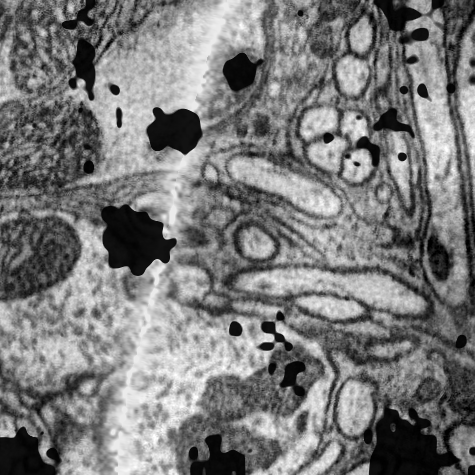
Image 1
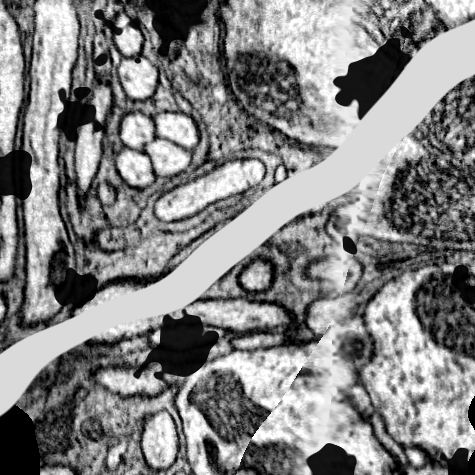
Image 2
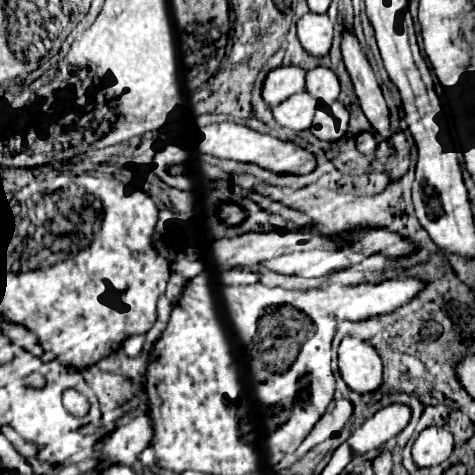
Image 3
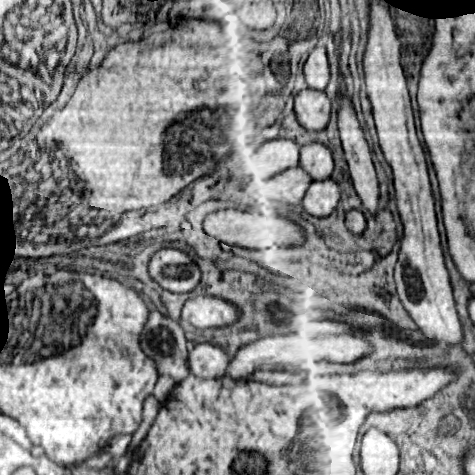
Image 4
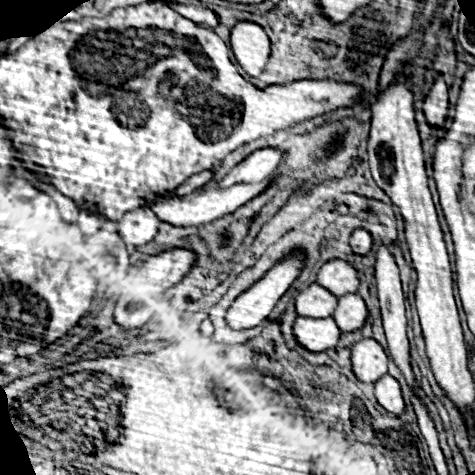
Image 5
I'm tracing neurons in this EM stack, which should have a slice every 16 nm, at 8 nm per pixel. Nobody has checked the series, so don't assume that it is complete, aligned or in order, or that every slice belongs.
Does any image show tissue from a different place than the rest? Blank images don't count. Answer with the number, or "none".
none

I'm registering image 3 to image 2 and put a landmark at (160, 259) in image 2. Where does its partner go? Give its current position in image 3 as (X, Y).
(315, 213)

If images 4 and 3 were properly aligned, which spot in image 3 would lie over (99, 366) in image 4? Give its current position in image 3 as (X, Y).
(109, 268)

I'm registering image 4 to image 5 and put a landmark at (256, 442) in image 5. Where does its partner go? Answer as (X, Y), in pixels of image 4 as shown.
(185, 82)

